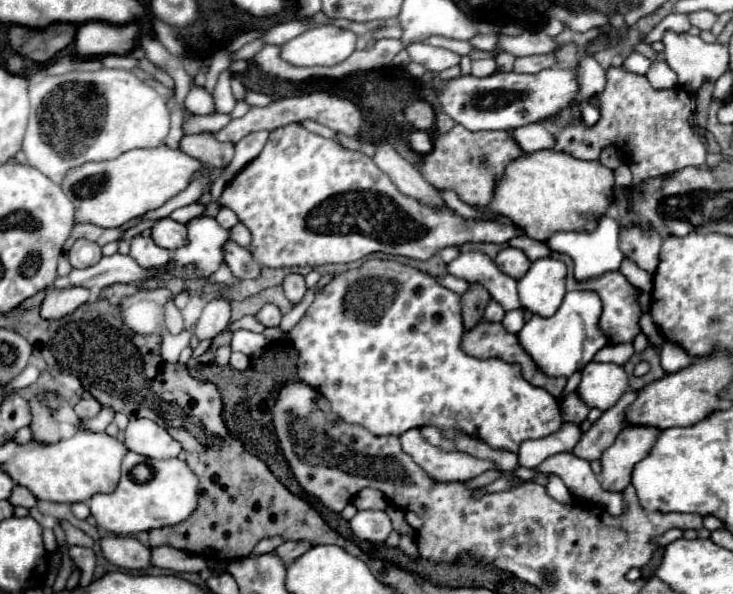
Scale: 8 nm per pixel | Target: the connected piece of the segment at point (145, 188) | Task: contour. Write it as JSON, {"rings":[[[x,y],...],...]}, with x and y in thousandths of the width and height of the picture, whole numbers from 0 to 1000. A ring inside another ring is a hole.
{"rings":[[[228,244],[209,251],[181,251],[151,271],[116,274],[111,285],[94,291],[83,315],[100,338],[105,375],[165,382],[187,365],[195,365],[201,355],[217,352],[233,332],[252,322],[261,308],[261,298],[277,278],[280,274],[274,268],[258,264],[255,258],[247,258],[244,251],[233,251]]]}

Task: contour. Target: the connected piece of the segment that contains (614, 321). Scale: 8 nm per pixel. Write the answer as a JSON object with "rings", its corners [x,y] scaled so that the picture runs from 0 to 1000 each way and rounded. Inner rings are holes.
{"rings":[[[754,426],[752,433],[765,436],[765,439],[774,446],[774,490],[806,487],[806,490],[814,490],[814,493],[817,493],[817,500],[820,500],[820,507],[823,507],[823,537],[817,540],[817,551],[820,551],[820,557],[825,561],[825,567],[828,567],[836,581],[844,581],[844,577],[864,577],[866,564],[874,561],[874,554],[872,554],[874,517],[872,517],[872,510],[869,510],[866,483],[864,483],[844,456],[831,456],[831,460],[825,460],[823,466],[809,470],[809,473],[784,473],[779,433],[774,433],[774,429],[768,429],[768,426]]]}

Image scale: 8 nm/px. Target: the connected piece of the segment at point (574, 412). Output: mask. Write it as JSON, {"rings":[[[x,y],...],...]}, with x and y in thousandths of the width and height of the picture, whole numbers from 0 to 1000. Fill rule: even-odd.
{"rings":[[[787,658],[776,662],[776,665],[765,675],[765,692],[768,692],[768,705],[771,705],[771,709],[787,712],[787,715],[790,715],[793,709],[798,709],[801,699],[804,699],[804,685],[793,675],[793,668],[790,668]]]}

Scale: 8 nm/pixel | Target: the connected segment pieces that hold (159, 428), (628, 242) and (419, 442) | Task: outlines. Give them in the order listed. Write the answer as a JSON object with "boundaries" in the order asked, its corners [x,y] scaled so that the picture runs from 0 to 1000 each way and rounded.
{"boundaries":[[[[179,705],[171,722],[171,749],[176,759],[206,773],[241,769],[247,759],[247,746],[239,742],[222,715],[206,705]]],[[[872,379],[853,382],[844,392],[844,412],[853,433],[866,439],[883,460],[891,460],[896,453],[902,409],[905,402],[894,386],[880,386]]],[[[572,722],[553,726],[547,732],[547,749],[550,759],[593,810],[637,810],[673,790],[670,776],[651,773],[634,759],[604,759],[596,749],[588,749]]]]}

